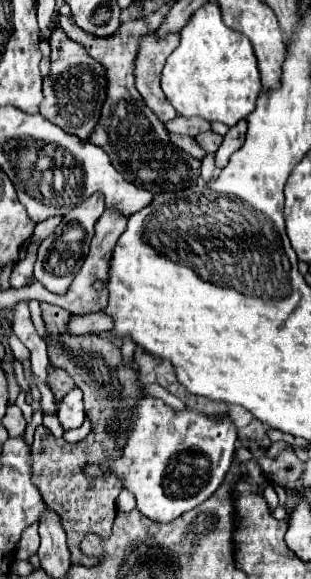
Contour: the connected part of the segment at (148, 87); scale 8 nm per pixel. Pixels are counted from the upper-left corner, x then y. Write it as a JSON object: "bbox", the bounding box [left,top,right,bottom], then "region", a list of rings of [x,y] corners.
{"bbox":[135,31,179,123],"region":[[[155,31],[145,35],[141,39],[141,53],[137,55],[137,67],[135,67],[135,85],[137,91],[141,93],[145,105],[165,123],[177,115],[173,105],[165,99],[159,79],[161,79],[161,69],[165,65],[165,59],[169,53],[177,47],[179,33],[169,35],[165,39],[157,39]]]}

